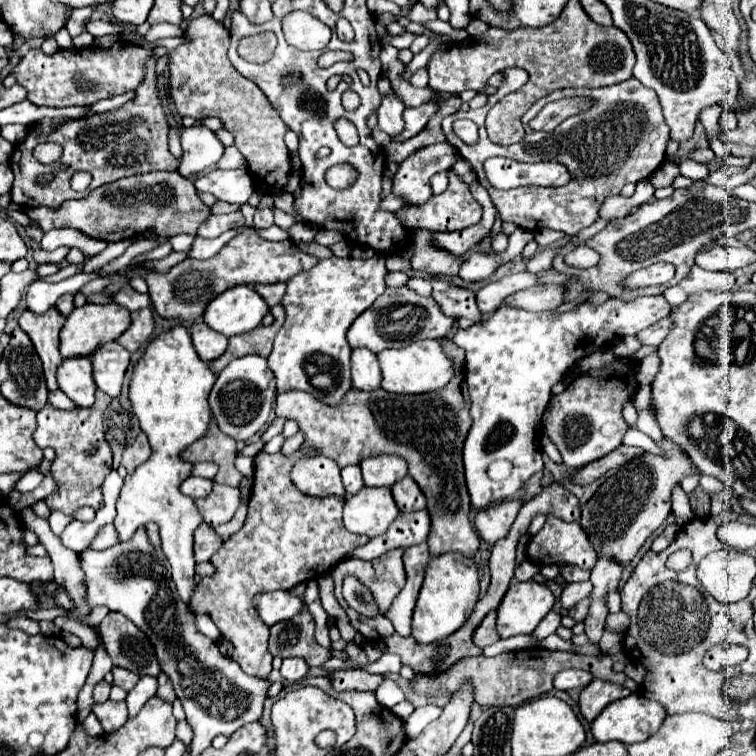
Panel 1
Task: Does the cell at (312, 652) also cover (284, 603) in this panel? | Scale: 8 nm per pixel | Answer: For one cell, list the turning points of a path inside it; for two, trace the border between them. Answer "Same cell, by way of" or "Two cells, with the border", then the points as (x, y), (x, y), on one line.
Two cells, with the border (270, 627), (273, 626), (273, 624), (277, 624), (277, 622), (293, 619), (297, 614), (299, 614), (299, 612), (301, 612), (301, 610), (305, 606)

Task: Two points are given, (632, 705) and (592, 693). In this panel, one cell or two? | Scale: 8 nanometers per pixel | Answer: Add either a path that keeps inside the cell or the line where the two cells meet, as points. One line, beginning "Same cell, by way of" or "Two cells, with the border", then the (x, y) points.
Two cells, with the border (590, 723), (599, 716), (605, 706), (615, 702), (615, 700), (626, 698), (632, 693)

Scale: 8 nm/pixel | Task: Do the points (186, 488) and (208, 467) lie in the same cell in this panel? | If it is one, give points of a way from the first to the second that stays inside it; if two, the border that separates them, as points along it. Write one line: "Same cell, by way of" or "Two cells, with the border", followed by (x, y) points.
Two cells, with the border (192, 475), (201, 478), (206, 478), (207, 480), (215, 480)

